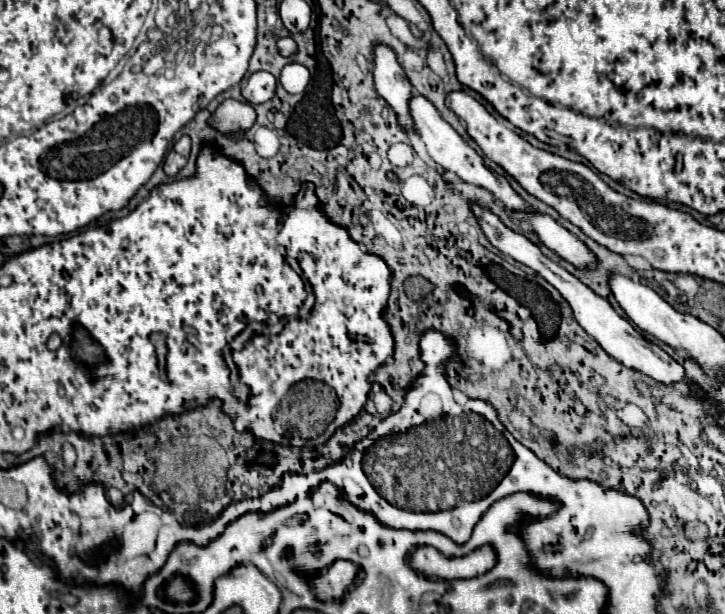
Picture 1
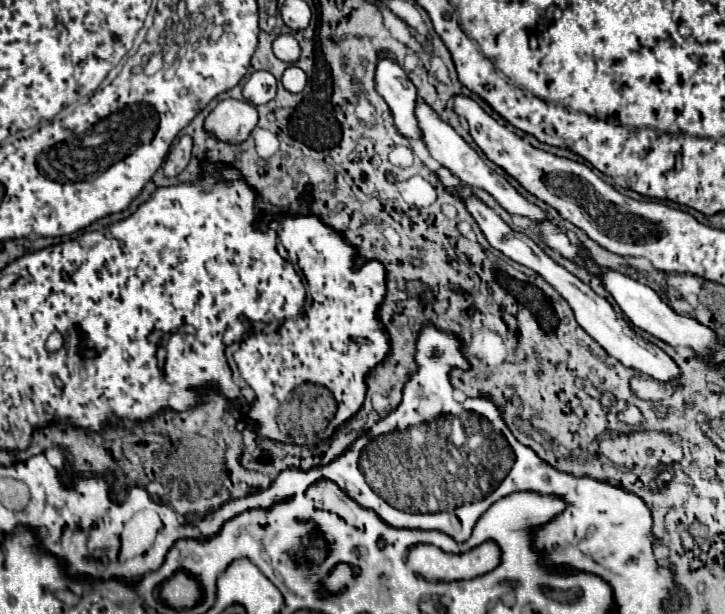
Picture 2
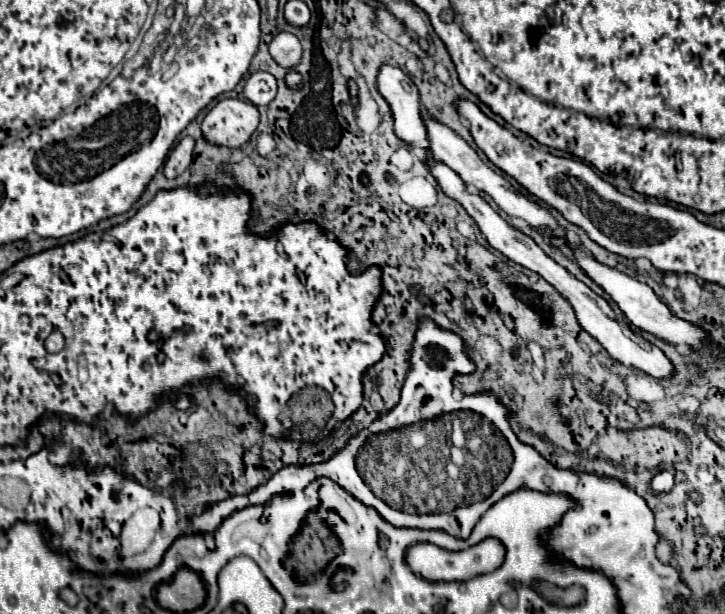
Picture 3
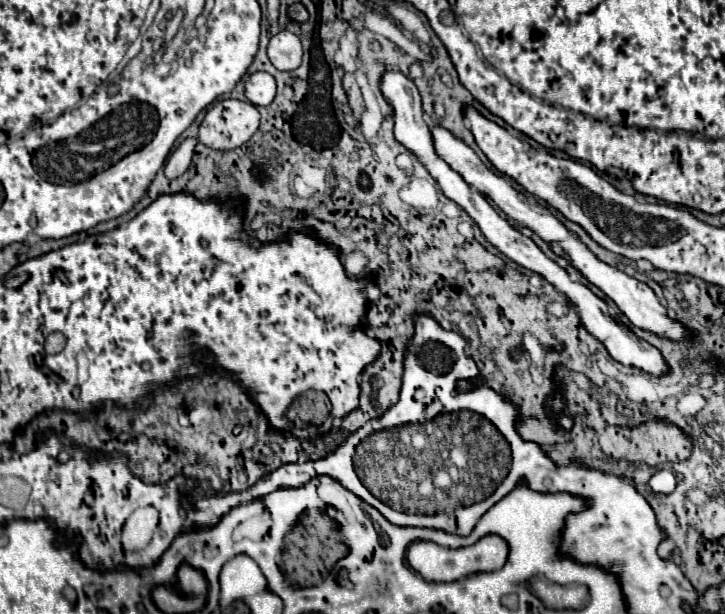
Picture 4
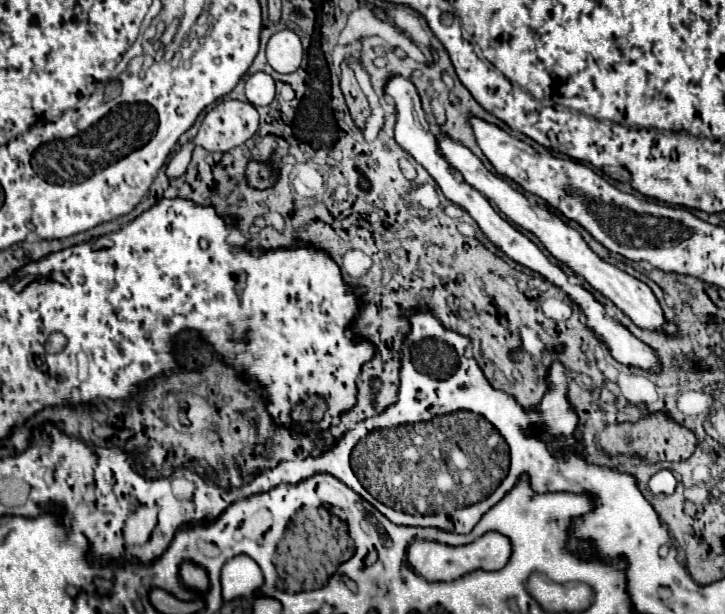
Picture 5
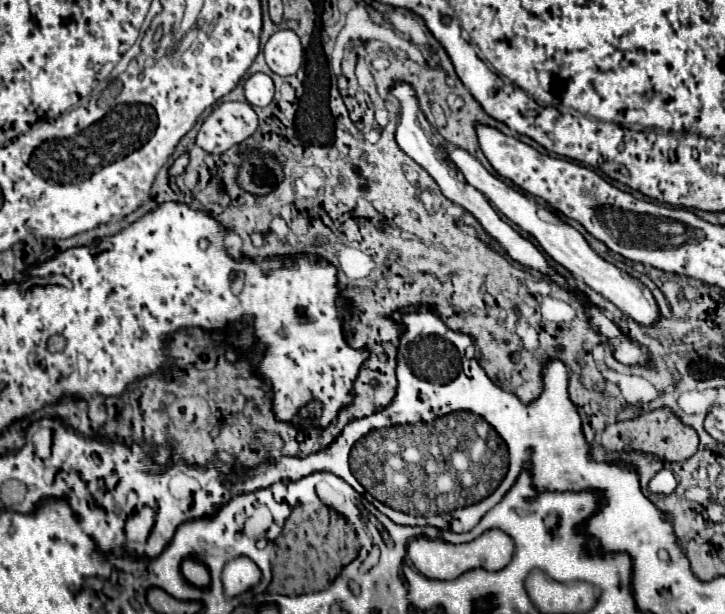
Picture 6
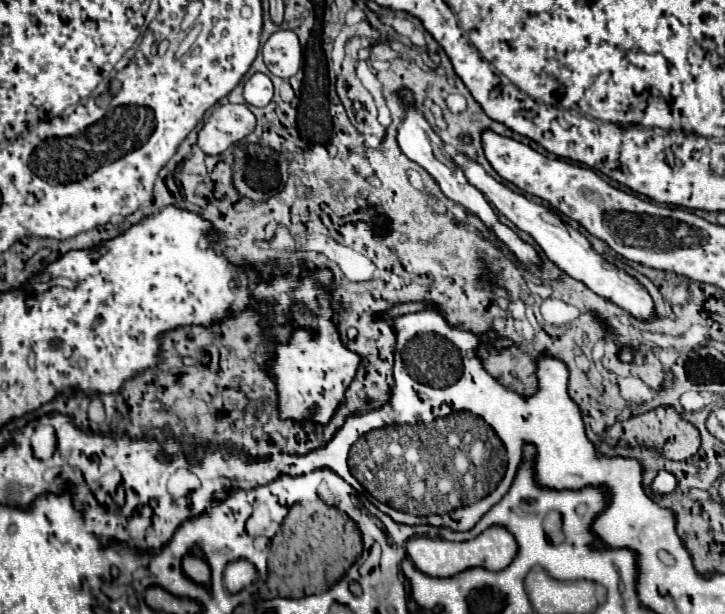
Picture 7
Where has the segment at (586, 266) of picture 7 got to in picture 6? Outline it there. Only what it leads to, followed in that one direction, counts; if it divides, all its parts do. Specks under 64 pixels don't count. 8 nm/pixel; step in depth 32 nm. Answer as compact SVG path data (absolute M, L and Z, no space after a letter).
M446 142L442 144L442 148L444 148L448 160L464 174L464 178L466 178L468 184L472 184L476 190L480 190L480 192L488 198L488 202L490 202L492 206L496 206L496 210L502 212L510 222L514 222L516 226L520 226L524 232L532 234L532 236L540 242L540 246L544 248L544 252L546 252L552 260L556 260L558 264L562 264L566 270L570 270L574 278L582 278L592 290L596 290L598 294L602 294L604 298L608 298L610 302L614 302L626 316L630 316L630 318L632 318L636 324L640 324L640 326L654 326L654 324L658 324L658 322L662 320L660 308L658 308L658 304L656 304L652 292L648 290L648 286L644 286L640 280L632 278L628 272L618 270L614 264L602 260L602 258L588 246L588 242L584 240L584 236L582 236L576 228L572 228L570 224L566 224L564 220L560 220L550 208L540 206L538 202L528 200L522 192L514 190L514 188L508 186L504 180L500 180L498 176L490 174L490 172L480 164L480 160L474 158L468 150L464 150L464 148L460 148L460 146L450 146L450 144L446 144Z

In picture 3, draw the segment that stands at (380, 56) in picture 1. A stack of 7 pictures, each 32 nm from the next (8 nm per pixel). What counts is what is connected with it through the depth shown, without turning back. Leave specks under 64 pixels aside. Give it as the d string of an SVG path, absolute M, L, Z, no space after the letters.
M382 64L378 72L378 92L388 102L394 116L396 136L410 146L422 146L428 152L424 124L420 124L420 96L414 82L398 66Z

